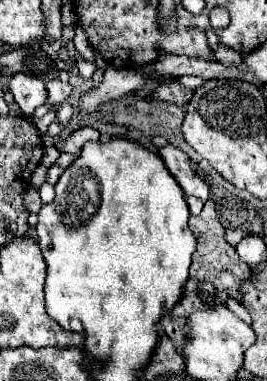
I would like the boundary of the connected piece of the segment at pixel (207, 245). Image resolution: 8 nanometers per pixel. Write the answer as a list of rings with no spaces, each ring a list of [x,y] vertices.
[[[210,199],[204,203],[204,209],[198,217],[190,217],[190,229],[198,239],[198,245],[190,267],[190,279],[184,285],[186,297],[182,299],[182,303],[178,303],[178,307],[172,309],[170,315],[162,319],[164,333],[172,339],[176,349],[180,349],[180,343],[184,343],[184,323],[188,323],[188,315],[192,315],[192,311],[226,305],[226,299],[230,297],[240,301],[242,299],[240,287],[250,277],[250,267],[242,263],[240,257],[236,255],[236,249],[224,241],[224,227],[216,217],[216,205]]]

